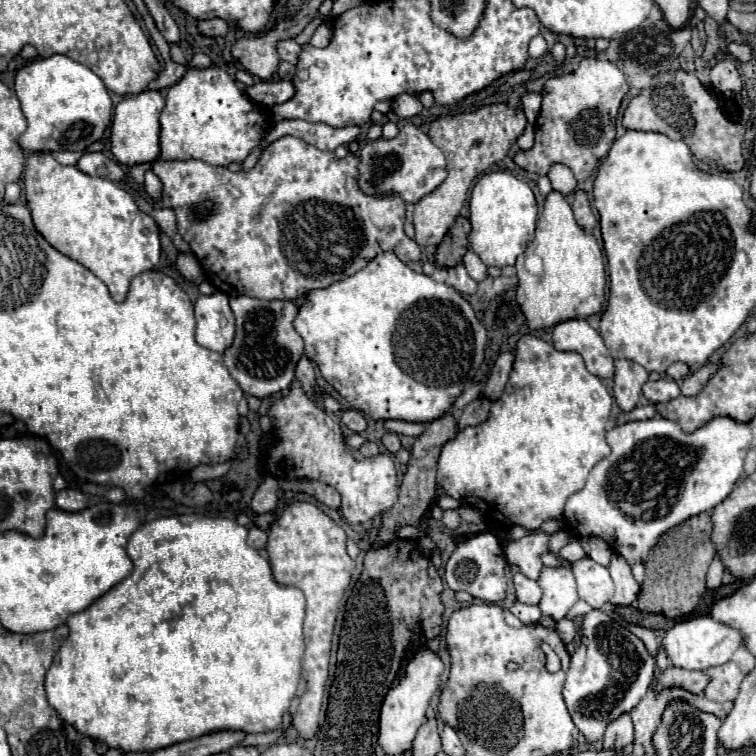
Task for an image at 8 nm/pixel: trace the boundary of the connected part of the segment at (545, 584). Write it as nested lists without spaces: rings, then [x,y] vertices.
[[[544,568],[538,582],[544,590],[544,596],[540,600],[542,616],[548,616],[556,622],[562,620],[578,600],[572,572],[564,568]]]

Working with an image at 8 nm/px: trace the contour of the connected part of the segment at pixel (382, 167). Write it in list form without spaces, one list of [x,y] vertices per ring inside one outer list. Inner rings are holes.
[[[406,124],[392,140],[366,142],[360,148],[360,188],[366,194],[396,192],[406,202],[418,202],[422,196],[436,190],[446,178],[446,158],[432,140],[412,124]]]

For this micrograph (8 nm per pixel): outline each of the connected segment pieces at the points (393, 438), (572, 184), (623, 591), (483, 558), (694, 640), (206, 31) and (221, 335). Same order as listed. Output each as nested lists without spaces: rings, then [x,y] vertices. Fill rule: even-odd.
[[[394,432],[384,434],[384,436],[382,436],[382,444],[388,448],[388,452],[390,452],[390,454],[396,454],[396,452],[402,448],[400,438],[398,438],[398,434],[394,434]]]
[[[554,164],[550,168],[550,172],[548,172],[548,178],[552,182],[552,188],[558,190],[558,192],[562,192],[562,194],[566,194],[566,196],[572,190],[576,190],[576,184],[578,184],[578,180],[574,178],[572,170],[566,164]]]
[[[614,552],[608,570],[610,570],[614,586],[616,586],[616,592],[610,602],[616,606],[632,606],[632,602],[636,602],[636,598],[638,598],[640,584],[634,580],[630,564],[624,560],[624,556]]]
[[[484,532],[484,534],[470,536],[468,540],[464,540],[456,546],[452,556],[448,558],[444,578],[446,578],[446,584],[454,592],[466,590],[474,598],[478,598],[486,604],[496,604],[496,602],[502,602],[506,598],[506,590],[508,590],[506,566],[508,566],[508,562],[506,562],[506,556],[504,556],[504,550],[502,550],[498,538],[490,532]]]
[[[698,616],[684,622],[676,622],[672,628],[666,630],[662,638],[662,648],[670,664],[676,668],[688,668],[688,670],[708,670],[712,666],[726,664],[732,658],[734,650],[740,646],[742,646],[740,632],[712,620],[710,616]]]
[[[212,18],[212,20],[198,20],[198,30],[204,36],[210,38],[218,38],[218,36],[226,36],[228,32],[228,24],[220,18]]]
[[[216,292],[212,296],[200,296],[194,304],[196,312],[196,342],[212,352],[224,354],[234,340],[234,314],[228,306],[228,296],[222,292]]]

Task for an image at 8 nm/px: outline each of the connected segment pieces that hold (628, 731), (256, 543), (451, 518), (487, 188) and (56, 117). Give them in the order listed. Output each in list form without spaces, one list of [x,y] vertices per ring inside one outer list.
[[[622,714],[620,718],[616,718],[614,722],[608,724],[606,734],[604,734],[604,748],[612,748],[612,750],[620,750],[626,744],[632,744],[634,740],[634,728],[632,728],[632,720],[628,714]]]
[[[252,528],[252,530],[248,532],[248,544],[250,544],[252,548],[260,550],[260,548],[266,546],[266,542],[268,542],[268,534],[266,534],[264,530],[260,530],[260,528]]]
[[[446,510],[446,512],[442,514],[442,524],[444,524],[446,528],[452,528],[452,530],[456,530],[456,528],[462,524],[460,512],[458,512],[458,510]]]
[[[510,172],[484,174],[470,196],[470,248],[480,256],[486,266],[514,266],[516,258],[526,250],[534,236],[538,204],[532,188],[512,176]]]
[[[62,54],[36,58],[20,68],[14,90],[28,120],[28,128],[18,138],[18,144],[30,152],[84,152],[102,138],[112,122],[112,100],[104,82],[88,66]]]

